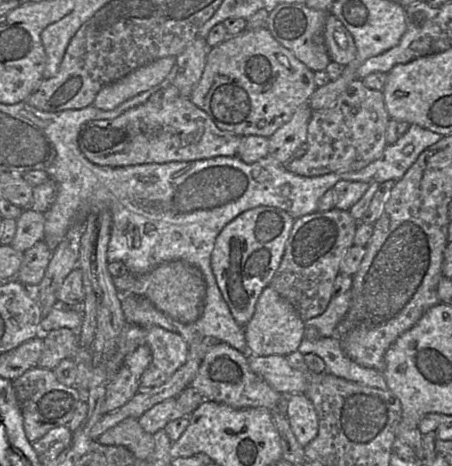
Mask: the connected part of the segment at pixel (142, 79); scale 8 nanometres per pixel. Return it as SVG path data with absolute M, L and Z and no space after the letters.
M164 57L138 67L126 76L103 87L93 106L113 110L123 102L160 84L176 64L176 57Z

